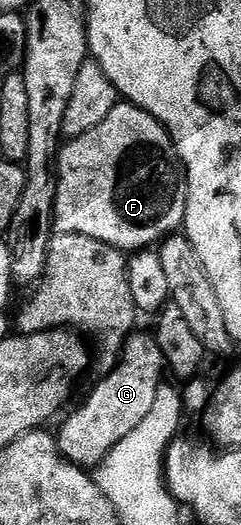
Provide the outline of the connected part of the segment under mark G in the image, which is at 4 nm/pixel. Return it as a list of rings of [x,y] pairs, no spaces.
[[[134,332],[120,350],[120,357],[121,362],[90,391],[89,398],[62,423],[61,430],[56,430],[57,450],[72,465],[100,466],[111,451],[111,447],[115,447],[115,443],[120,443],[122,439],[127,439],[127,435],[131,435],[131,431],[135,431],[135,427],[139,427],[139,423],[143,423],[143,419],[147,419],[151,406],[155,403],[155,394],[163,383],[161,372],[164,374],[167,369],[165,356],[159,347],[156,336],[152,332]]]

